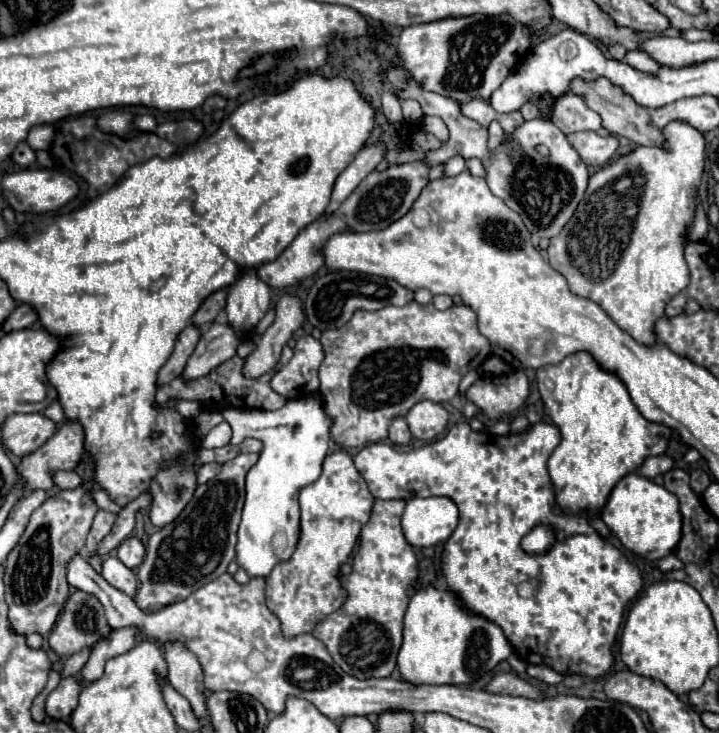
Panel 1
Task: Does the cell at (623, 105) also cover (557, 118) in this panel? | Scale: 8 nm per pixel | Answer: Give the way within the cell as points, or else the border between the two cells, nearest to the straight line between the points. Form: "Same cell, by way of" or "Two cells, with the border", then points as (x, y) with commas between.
Two cells, with the border (565, 92), (568, 95), (581, 96), (581, 98), (584, 98), (585, 104), (591, 110), (593, 110), (593, 112), (596, 112), (601, 117), (602, 130)

